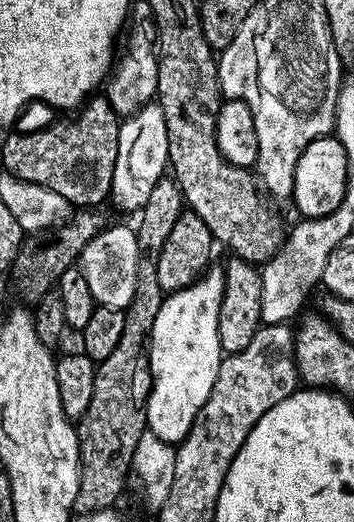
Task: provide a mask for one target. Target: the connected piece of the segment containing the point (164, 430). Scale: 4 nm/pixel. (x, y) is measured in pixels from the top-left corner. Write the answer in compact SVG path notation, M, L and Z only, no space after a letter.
M221 267L209 269L194 284L184 290L169 293L160 306L160 314L156 314L156 326L152 326L150 335L150 397L146 400L146 426L149 432L164 442L177 446L188 434L196 414L208 402L208 394L212 394L212 386L216 382L216 374L220 370L224 353L220 346L218 319L220 318L220 302L224 294L224 272Z

